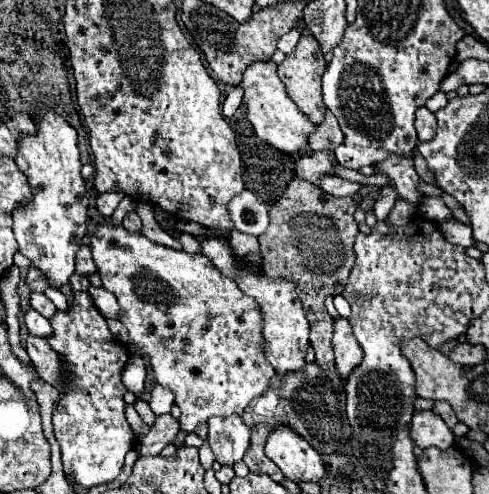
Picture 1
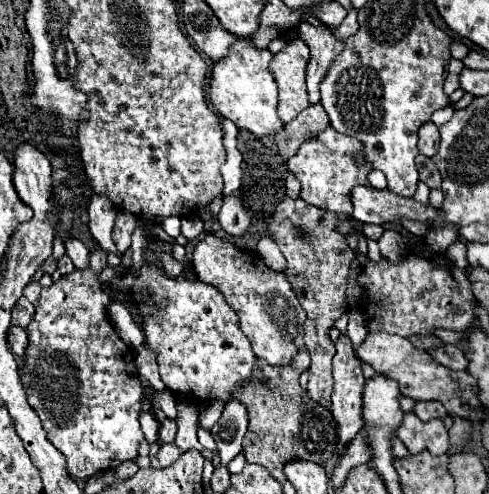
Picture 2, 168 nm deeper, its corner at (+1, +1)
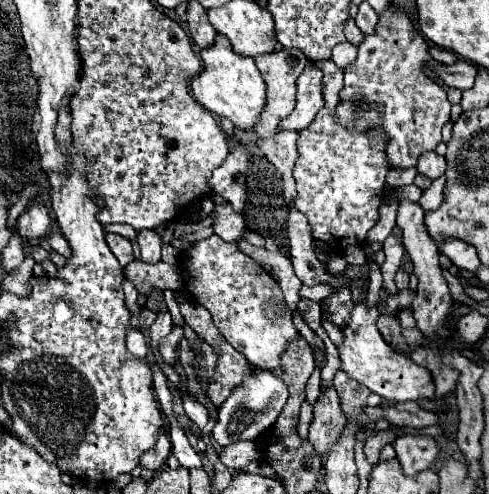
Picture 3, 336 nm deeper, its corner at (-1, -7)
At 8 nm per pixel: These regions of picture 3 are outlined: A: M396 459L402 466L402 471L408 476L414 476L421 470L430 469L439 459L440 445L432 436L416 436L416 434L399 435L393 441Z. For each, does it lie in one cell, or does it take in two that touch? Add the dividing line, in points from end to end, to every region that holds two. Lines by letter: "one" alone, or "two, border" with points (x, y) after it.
A: one

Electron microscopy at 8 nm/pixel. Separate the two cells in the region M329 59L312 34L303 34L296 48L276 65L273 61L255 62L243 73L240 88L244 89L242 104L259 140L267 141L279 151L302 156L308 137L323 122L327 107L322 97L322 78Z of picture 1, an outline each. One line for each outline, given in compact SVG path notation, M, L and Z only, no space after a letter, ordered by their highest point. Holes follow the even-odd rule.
M307 33L307 35L303 34L300 37L296 48L289 55L286 55L277 67L277 74L279 74L281 81L287 88L289 97L299 107L299 110L305 113L309 120L315 124L323 122L324 114L328 110L322 97L322 78L323 73L326 72L328 62L329 59L327 55L323 54L318 41L312 34Z
M273 61L255 62L247 67L240 83L240 88L244 89L242 104L246 106L248 121L259 140L267 141L288 155L302 156L301 151L307 149L308 137L315 132L317 124L310 121L291 100L277 74L277 67Z

